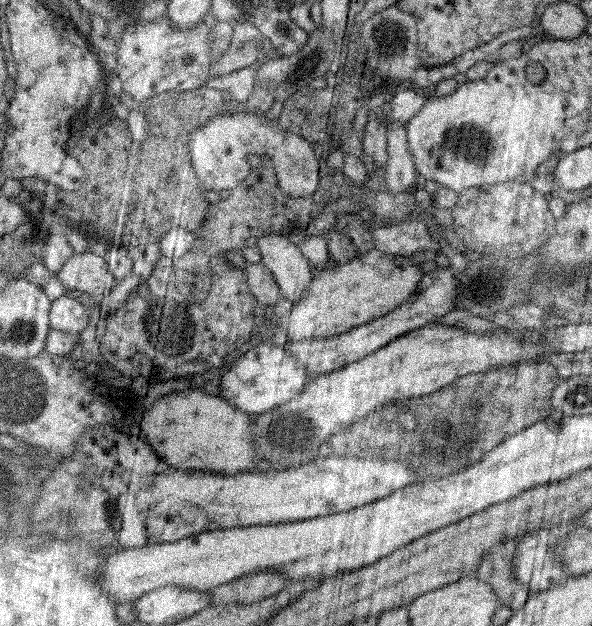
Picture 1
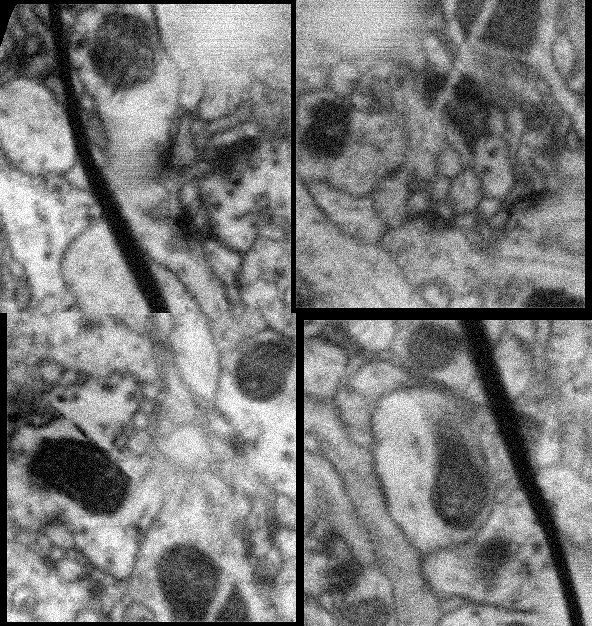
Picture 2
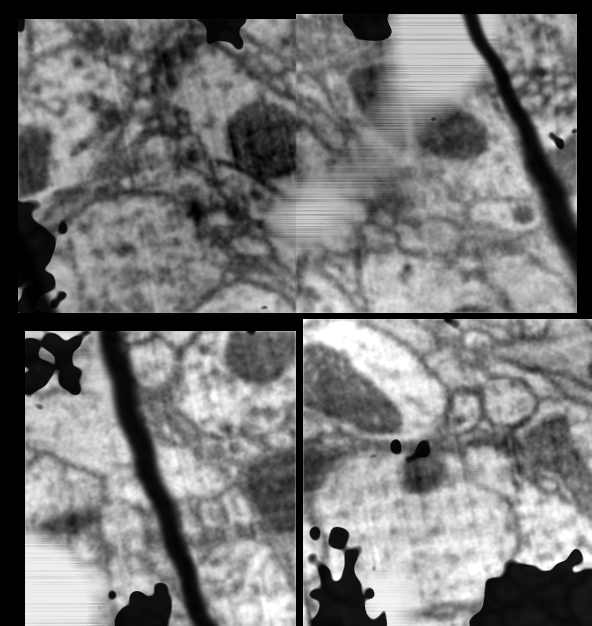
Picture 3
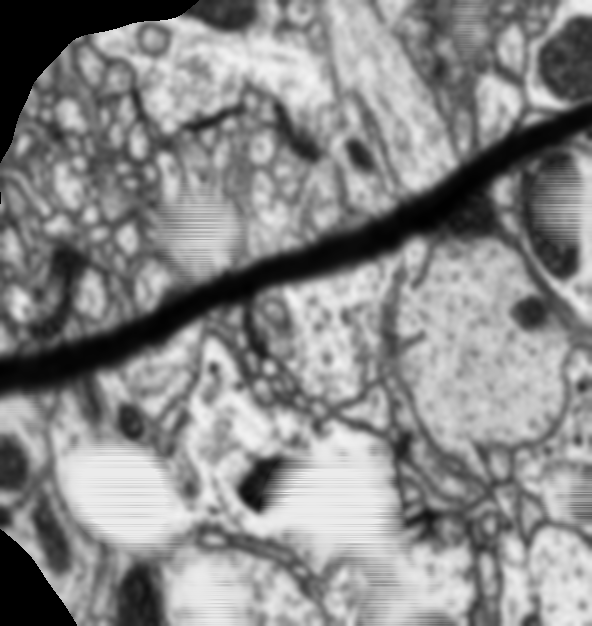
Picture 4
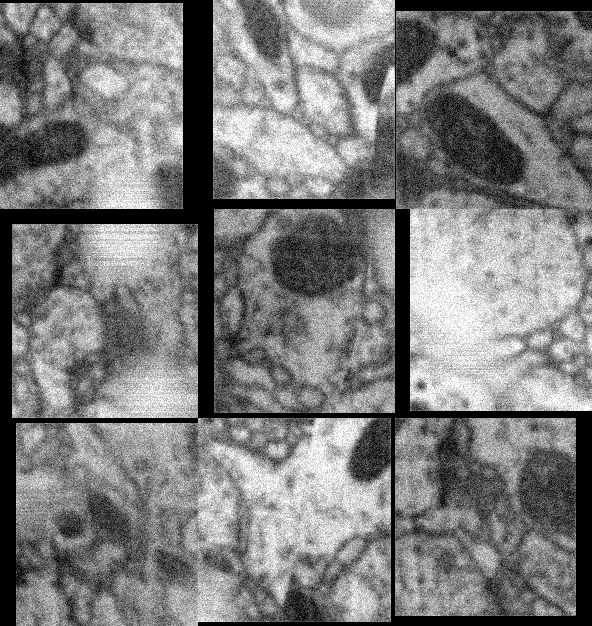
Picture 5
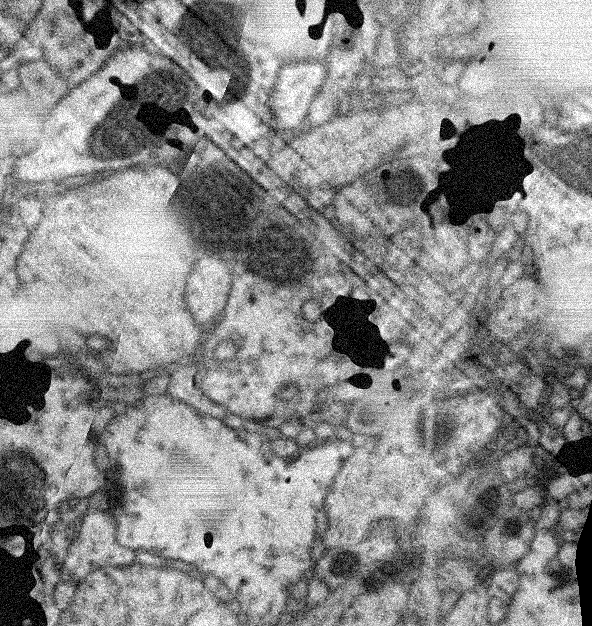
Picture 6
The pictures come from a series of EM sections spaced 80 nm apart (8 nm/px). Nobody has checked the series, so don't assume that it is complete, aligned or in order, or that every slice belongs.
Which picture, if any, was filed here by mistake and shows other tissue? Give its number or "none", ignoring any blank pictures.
1

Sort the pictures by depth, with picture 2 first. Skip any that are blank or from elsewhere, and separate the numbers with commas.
2, 3, 4, 6, 5

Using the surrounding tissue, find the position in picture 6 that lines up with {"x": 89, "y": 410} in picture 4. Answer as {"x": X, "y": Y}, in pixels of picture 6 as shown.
{"x": 374, "y": 587}

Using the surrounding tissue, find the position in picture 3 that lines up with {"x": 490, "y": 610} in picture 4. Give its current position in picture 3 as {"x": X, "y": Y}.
{"x": 269, "y": 60}

